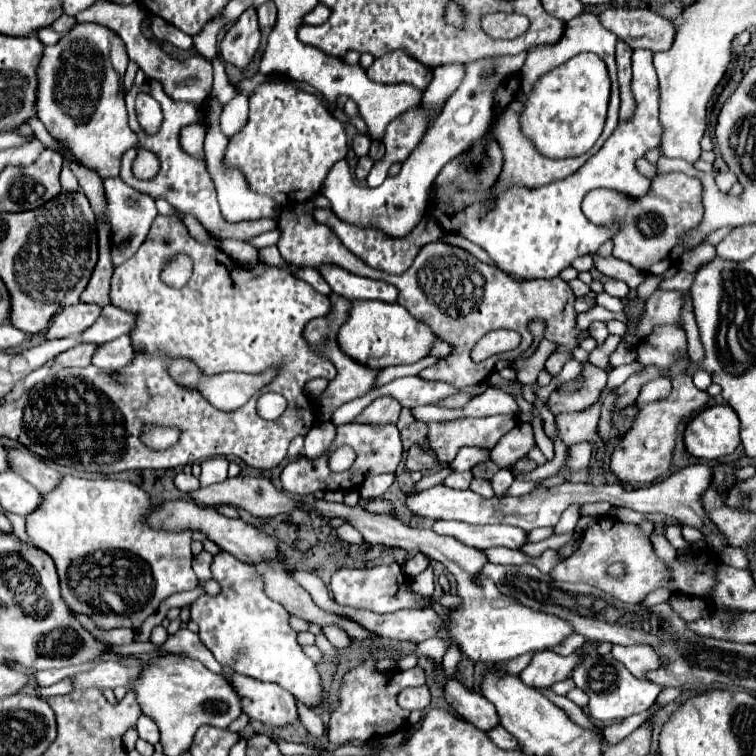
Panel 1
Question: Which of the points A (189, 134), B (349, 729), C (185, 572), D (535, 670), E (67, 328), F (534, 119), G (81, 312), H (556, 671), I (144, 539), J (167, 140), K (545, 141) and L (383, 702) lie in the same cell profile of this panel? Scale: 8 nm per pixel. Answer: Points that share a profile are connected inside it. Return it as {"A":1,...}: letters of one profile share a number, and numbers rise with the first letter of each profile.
{"A":1,"B":2,"C":3,"D":4,"E":5,"F":6,"G":5,"H":4,"I":3,"J":7,"K":6,"L":2}

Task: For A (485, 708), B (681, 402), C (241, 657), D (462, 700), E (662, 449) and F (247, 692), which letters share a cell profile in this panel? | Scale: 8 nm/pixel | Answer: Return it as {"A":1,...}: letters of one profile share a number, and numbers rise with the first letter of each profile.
{"A":1,"B":2,"C":3,"D":1,"E":2,"F":4}

